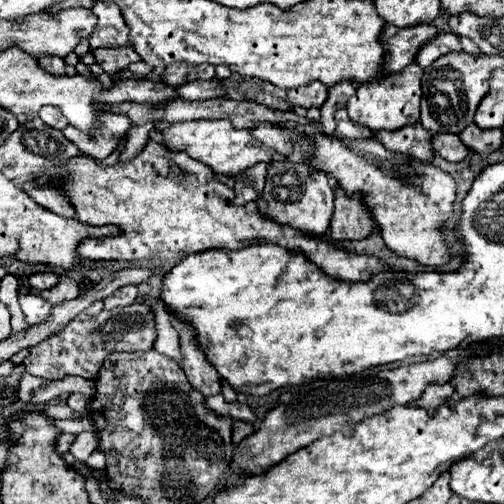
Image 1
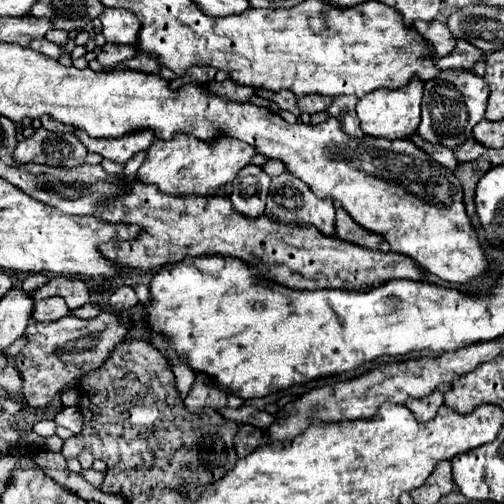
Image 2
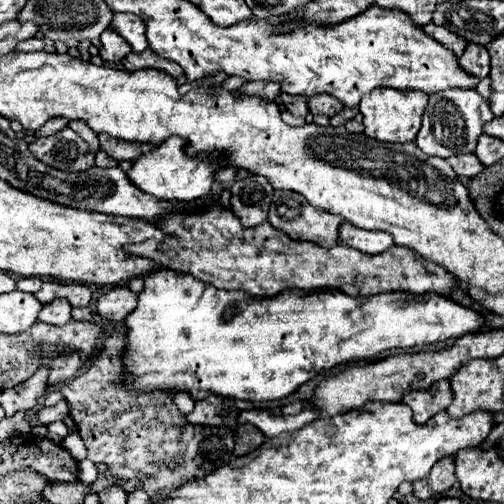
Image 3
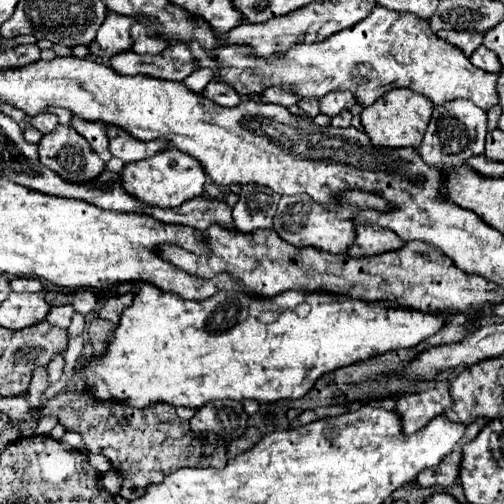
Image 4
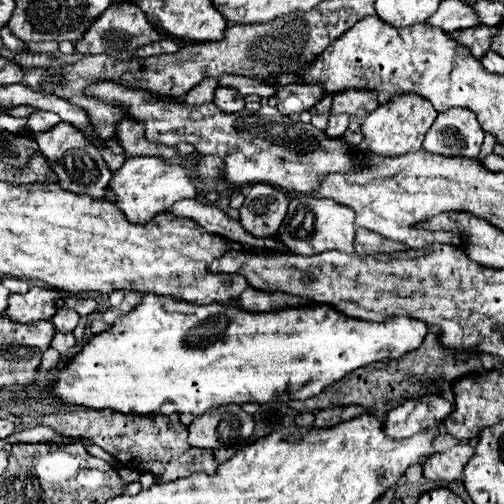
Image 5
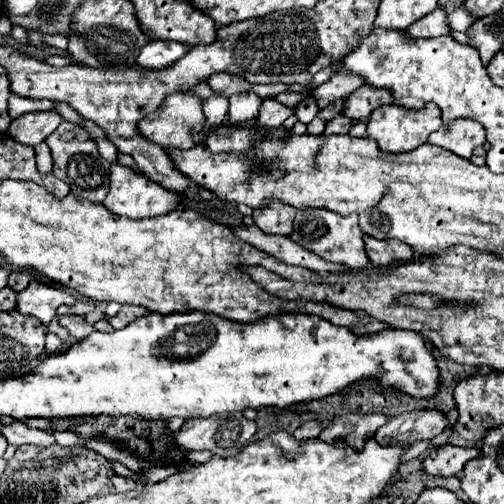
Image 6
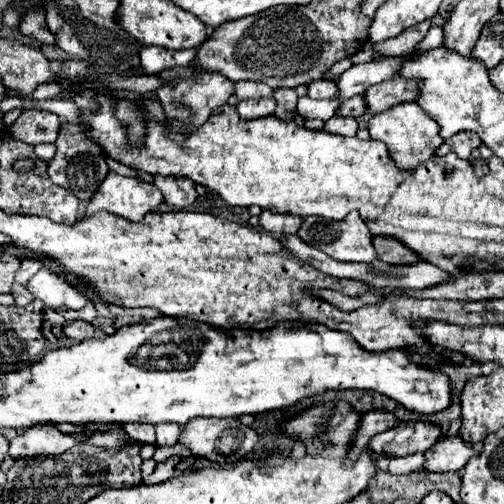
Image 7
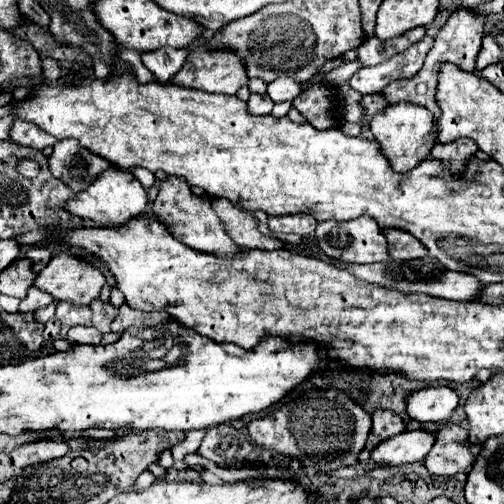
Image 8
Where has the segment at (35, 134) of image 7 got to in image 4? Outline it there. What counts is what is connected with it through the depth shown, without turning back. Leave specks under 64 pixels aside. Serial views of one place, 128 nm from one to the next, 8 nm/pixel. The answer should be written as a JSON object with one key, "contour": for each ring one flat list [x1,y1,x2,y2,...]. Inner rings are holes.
{"contour":[[44,112,44,114,38,114,36,118,32,118,30,124,32,124,36,130,40,130,42,134,48,134,48,132,52,132,52,130,58,126,58,116]]}

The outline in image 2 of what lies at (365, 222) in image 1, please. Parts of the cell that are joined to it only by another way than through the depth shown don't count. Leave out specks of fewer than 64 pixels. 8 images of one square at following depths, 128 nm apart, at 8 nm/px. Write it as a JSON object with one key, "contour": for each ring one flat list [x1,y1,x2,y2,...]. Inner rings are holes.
{"contour":[[342,208,336,210,336,236,362,248,376,248,384,240,382,236,376,236,374,232,356,226,356,222,348,216,348,212,342,212]]}

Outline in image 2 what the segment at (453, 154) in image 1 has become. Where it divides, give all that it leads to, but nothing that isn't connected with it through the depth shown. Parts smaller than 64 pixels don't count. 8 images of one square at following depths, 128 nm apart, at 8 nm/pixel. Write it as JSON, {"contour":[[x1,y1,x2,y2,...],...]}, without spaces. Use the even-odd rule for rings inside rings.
{"contour":[[468,140,468,144,462,144,454,152,456,152,456,158,460,162,472,162,472,160,478,160,480,156,484,156,488,152,488,148,482,146,480,142,476,142,476,140]]}

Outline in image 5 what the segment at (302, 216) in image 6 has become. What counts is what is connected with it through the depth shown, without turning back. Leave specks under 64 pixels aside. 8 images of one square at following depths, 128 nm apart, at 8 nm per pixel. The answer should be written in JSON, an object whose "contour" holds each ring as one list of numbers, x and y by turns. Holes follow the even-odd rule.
{"contour":[[300,196,300,198,290,200,286,220,278,232,278,240,282,240,282,244,286,244,288,250,292,250,294,254,302,254,302,256,320,254,326,250,354,254,354,234,356,234,356,224,354,224,352,208,336,204,334,200]]}

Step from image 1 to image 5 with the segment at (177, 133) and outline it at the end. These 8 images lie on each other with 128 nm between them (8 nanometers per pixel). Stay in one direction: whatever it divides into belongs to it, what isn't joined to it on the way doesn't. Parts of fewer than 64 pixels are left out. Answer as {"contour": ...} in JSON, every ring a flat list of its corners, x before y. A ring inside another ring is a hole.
{"contour":[[126,158,124,164,112,172,110,188,114,192,114,204,124,212,132,224,146,224,160,212,168,212,174,202,196,196,196,186,184,166,170,164,160,158]]}

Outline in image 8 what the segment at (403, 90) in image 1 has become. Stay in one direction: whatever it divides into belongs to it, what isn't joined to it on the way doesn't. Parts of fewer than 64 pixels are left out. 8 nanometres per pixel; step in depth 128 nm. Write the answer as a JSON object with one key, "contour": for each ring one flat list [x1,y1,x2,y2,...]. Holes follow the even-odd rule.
{"contour":[[408,102,390,104,388,108,384,108,382,112,378,112,372,118,370,130,372,130,374,138,376,138,376,142,380,144,380,152,390,162,394,172,412,170,436,146,436,134,434,134,436,124,434,124,434,118,424,106,418,106,418,104,408,104]]}

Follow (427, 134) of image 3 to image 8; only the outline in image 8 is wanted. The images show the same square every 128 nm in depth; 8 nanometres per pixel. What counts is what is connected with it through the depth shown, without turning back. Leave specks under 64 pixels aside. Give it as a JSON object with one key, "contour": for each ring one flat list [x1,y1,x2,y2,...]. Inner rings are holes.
{"contour":[[462,138,462,140,454,140,450,144,436,144,432,148,432,158,440,160,444,164,444,168,450,170,450,176,454,180,460,180,464,176,464,170,470,162,470,158,476,154,476,142]]}

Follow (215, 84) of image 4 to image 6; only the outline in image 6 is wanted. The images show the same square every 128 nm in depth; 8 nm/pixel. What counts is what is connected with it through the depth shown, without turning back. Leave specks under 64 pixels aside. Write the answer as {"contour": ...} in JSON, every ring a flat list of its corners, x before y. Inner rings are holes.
{"contour":[[240,92,230,96,230,112,228,112,228,122,242,124,258,118,258,112,262,108,262,98,254,92]]}

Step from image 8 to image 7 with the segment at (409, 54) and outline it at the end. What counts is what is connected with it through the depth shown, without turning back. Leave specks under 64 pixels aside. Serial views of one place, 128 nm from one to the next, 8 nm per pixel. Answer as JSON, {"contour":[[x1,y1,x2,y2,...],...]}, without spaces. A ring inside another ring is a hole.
{"contour":[[432,26,432,28,428,30,428,34,424,36,424,40,416,46,414,54,416,54,416,52,426,52,426,50,430,50,430,48,436,48,436,46,442,44,442,40,444,40,444,30,442,30,442,26],[396,56,396,58,378,58,370,64,360,64,348,68,338,78,338,90,340,90,340,102,344,102,348,96,364,94,370,86,380,84,384,80,394,78,402,64,408,60,408,56]]}

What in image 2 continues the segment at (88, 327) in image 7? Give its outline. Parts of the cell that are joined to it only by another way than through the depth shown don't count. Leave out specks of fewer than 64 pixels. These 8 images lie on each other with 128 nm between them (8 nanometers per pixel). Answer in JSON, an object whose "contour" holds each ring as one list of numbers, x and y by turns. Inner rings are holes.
{"contour":[[54,296,54,298,36,302,32,318,38,322,50,322,50,320,60,320,68,314,70,314,70,308,64,304,64,300,60,300,60,296]]}

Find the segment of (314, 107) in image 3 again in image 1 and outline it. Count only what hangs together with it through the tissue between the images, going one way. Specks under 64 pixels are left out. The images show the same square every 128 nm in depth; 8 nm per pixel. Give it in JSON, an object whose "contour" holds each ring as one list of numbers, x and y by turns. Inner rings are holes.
{"contour":[[316,82,316,84,308,84,304,88,294,88,288,90,288,102,294,106,302,106,302,108,320,108,328,98,328,88,324,88,324,84]]}

